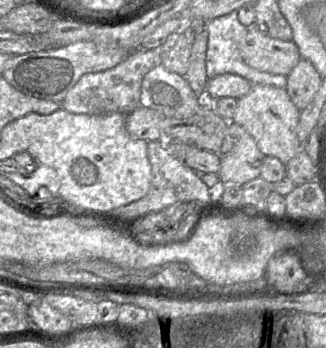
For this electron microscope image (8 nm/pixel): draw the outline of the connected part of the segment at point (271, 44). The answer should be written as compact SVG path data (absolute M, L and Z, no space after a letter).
M248 28L244 41L239 46L242 60L251 68L273 75L287 76L302 59L298 47L293 41L282 41L263 34L258 28Z

